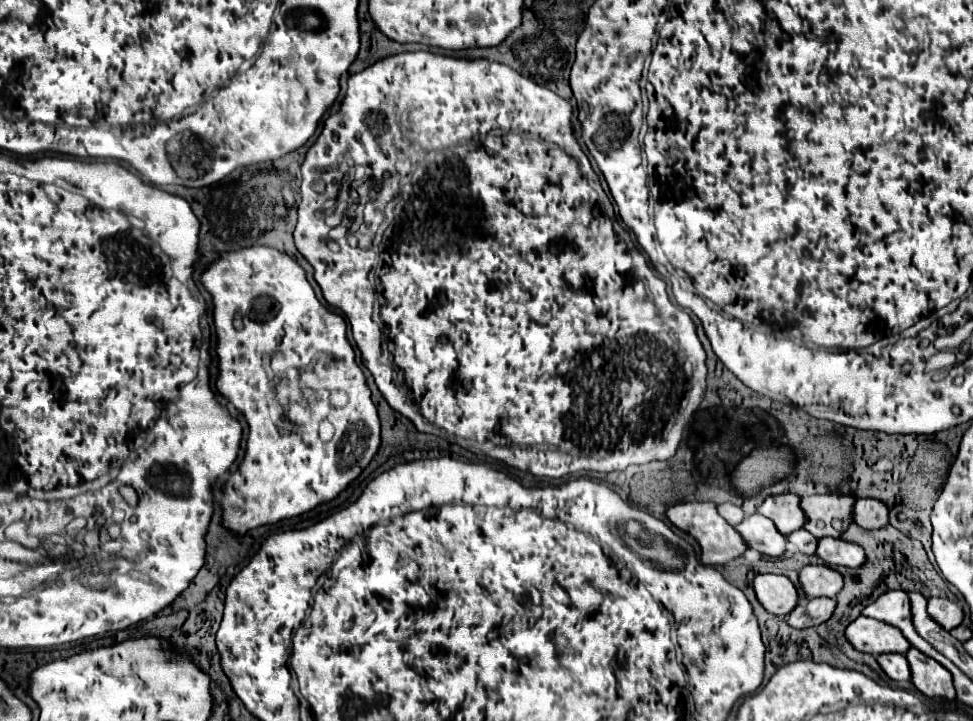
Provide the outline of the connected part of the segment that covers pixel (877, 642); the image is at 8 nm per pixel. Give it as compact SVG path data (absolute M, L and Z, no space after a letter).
M865 616L853 620L853 624L849 624L849 628L845 630L845 636L853 644L853 648L869 654L905 654L911 648L909 640L905 640L899 628Z

